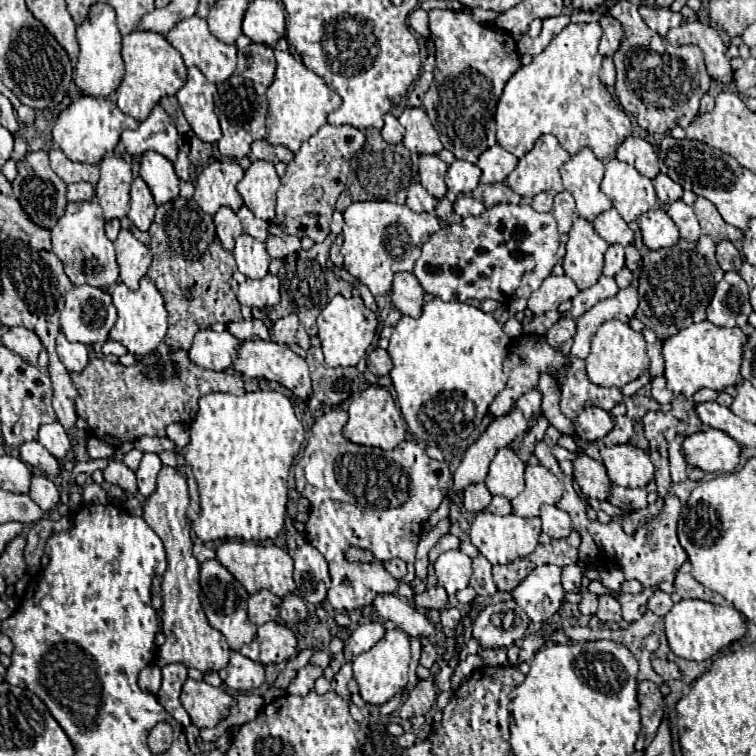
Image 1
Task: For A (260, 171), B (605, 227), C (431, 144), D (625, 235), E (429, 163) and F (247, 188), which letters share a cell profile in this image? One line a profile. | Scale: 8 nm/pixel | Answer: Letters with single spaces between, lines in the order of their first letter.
A F
B D
C
E

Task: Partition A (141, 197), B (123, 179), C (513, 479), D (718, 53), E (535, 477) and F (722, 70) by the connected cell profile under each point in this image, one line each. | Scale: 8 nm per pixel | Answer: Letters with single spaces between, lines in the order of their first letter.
A
B
C
D F
E

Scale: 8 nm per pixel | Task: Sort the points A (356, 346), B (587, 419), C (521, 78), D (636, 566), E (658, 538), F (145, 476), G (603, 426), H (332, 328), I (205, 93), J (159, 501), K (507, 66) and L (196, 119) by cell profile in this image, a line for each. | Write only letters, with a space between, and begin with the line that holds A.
A H
B G
C
D E
F
I L
J
K

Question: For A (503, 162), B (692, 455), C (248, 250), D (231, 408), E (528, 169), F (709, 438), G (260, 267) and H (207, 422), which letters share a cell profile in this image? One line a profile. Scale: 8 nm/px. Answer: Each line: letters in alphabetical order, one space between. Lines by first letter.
A
B F
C G
D H
E

